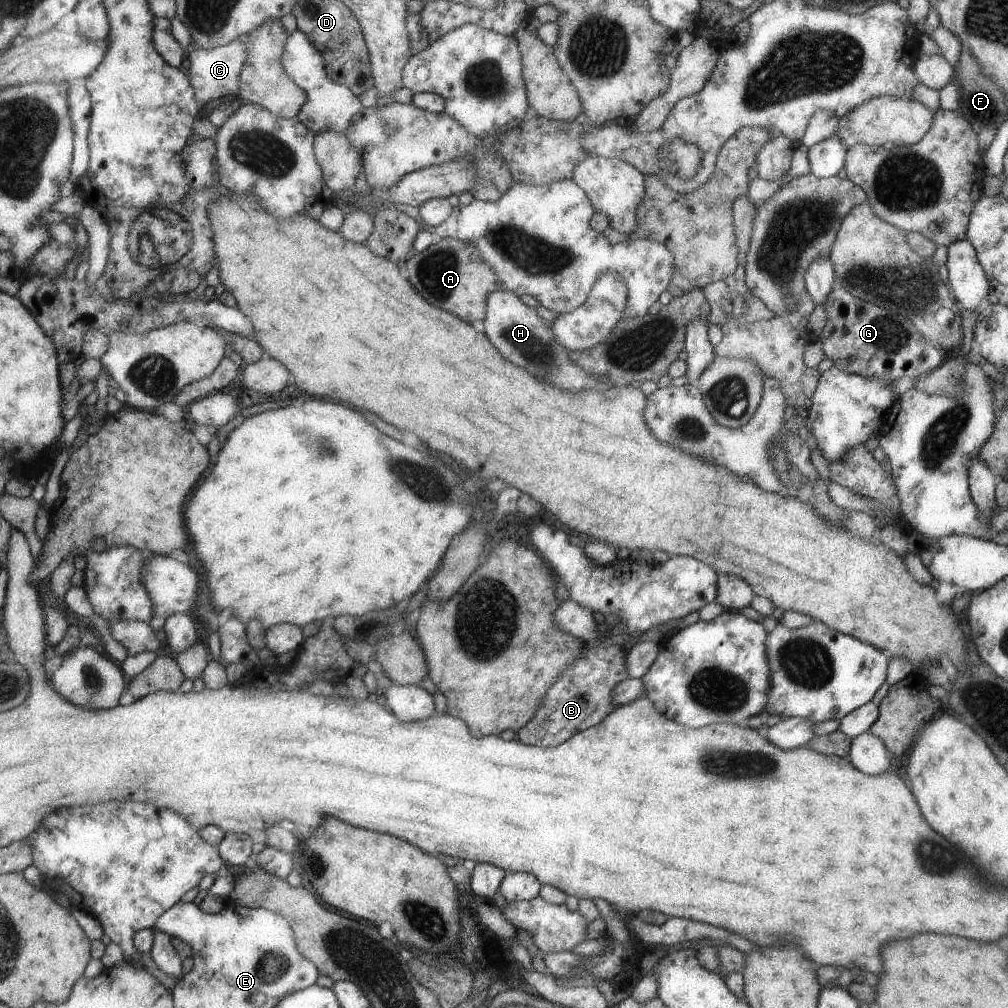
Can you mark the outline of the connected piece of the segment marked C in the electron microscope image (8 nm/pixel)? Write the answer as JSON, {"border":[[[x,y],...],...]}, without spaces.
{"border":[[[241,38],[214,49],[193,48],[188,54],[191,84],[196,90],[196,99],[199,106],[205,106],[209,100],[219,100],[219,98],[230,98],[240,96],[241,73],[248,59],[248,48]]]}

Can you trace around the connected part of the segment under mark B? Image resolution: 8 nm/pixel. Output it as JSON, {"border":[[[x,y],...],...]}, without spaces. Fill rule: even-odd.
{"border":[[[586,646],[584,652],[556,679],[548,689],[535,716],[517,732],[517,741],[536,747],[554,747],[576,732],[598,723],[615,706],[609,698],[610,690],[624,678],[626,652],[623,646],[605,648]]]}

